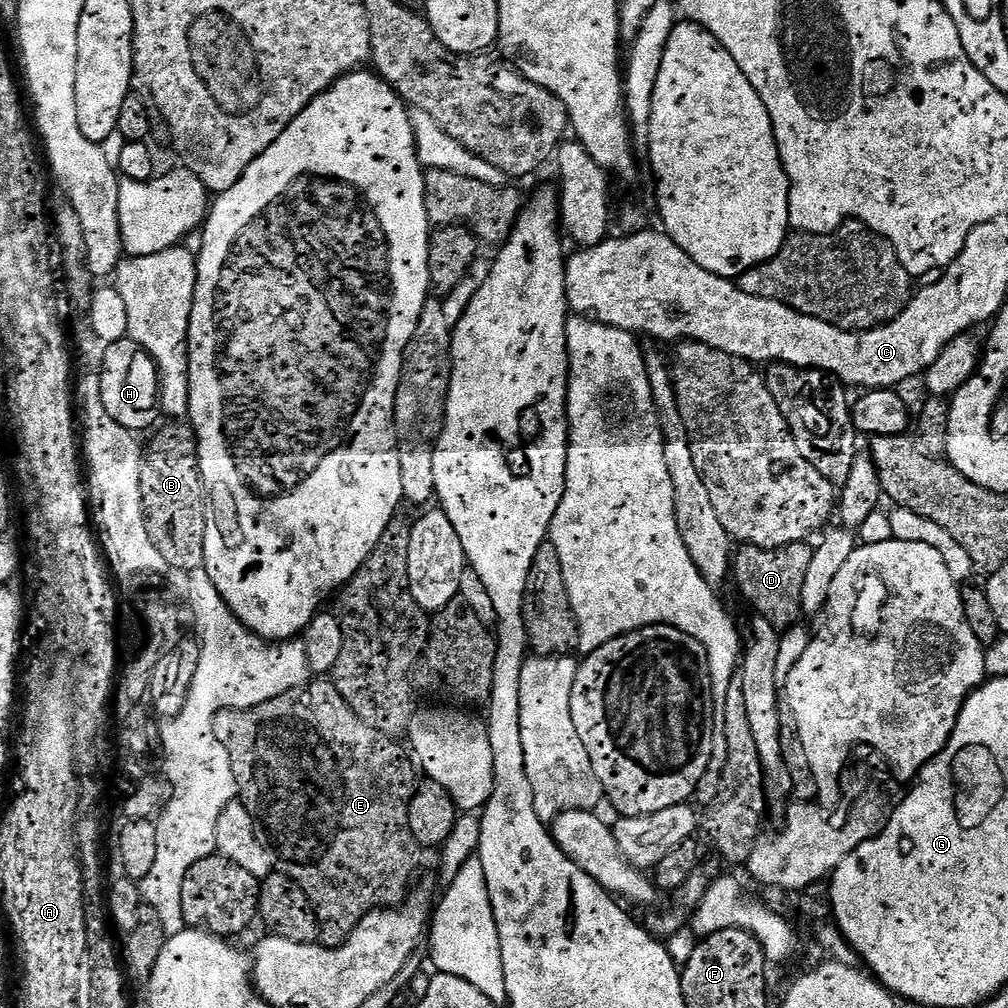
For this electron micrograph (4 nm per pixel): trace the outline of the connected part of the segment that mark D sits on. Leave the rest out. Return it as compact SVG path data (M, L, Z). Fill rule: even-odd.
M808 542L799 544L787 544L781 548L759 548L753 544L745 544L737 547L730 569L731 575L736 576L736 588L740 596L753 609L755 615L766 618L777 630L785 630L802 616L800 603L802 602L802 582L806 582L806 570L810 570L810 558L812 557L813 545Z

